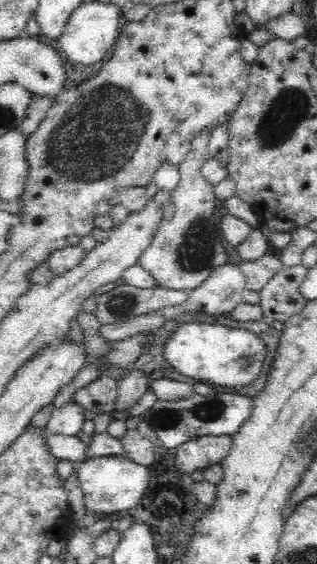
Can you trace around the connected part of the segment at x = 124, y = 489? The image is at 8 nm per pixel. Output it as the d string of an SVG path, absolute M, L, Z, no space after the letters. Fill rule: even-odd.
M124 455L87 457L77 464L74 472L83 492L87 510L114 515L139 504L149 482L147 467L129 460Z

